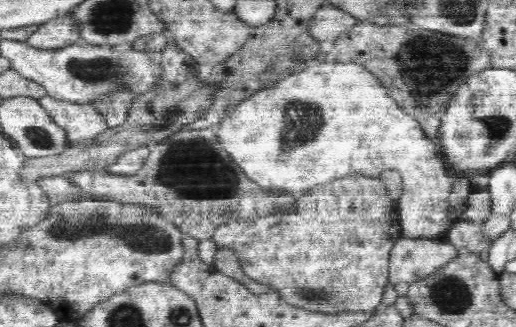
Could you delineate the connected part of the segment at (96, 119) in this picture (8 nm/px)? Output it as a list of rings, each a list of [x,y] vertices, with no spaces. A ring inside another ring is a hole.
[[[45,95],[40,98],[40,103],[57,124],[66,128],[70,144],[75,140],[93,138],[108,126],[100,108],[91,101],[78,102]]]

